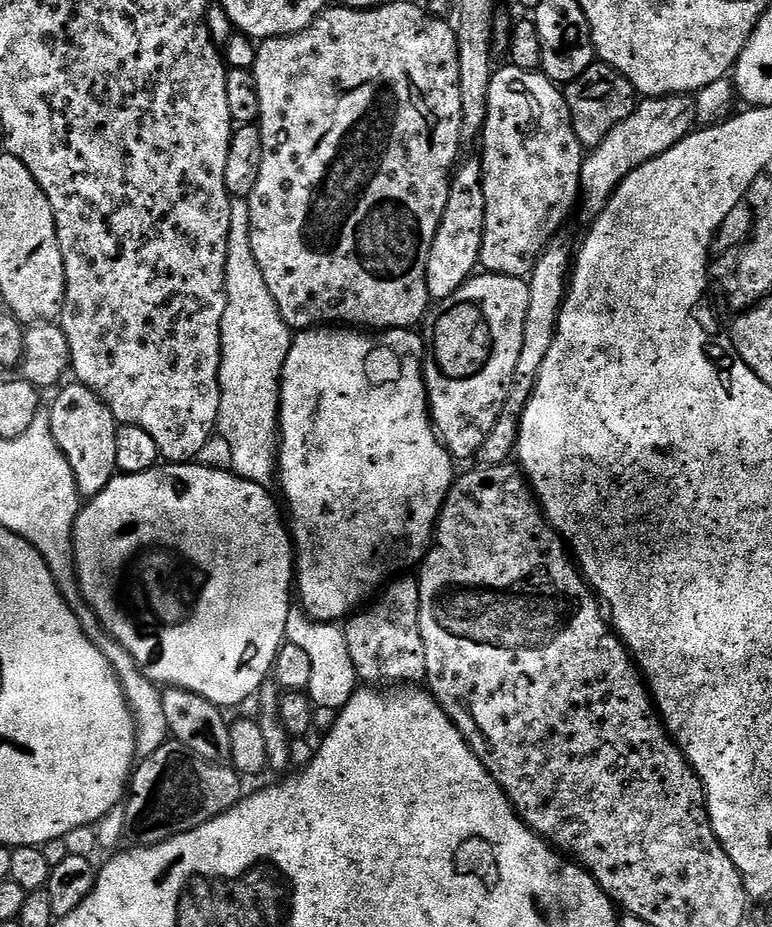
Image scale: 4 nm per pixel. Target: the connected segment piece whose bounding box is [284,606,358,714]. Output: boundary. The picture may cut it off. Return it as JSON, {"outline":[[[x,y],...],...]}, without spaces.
{"outline":[[[292,606],[289,607],[286,618],[284,639],[287,643],[306,650],[306,655],[314,666],[310,674],[310,686],[306,690],[313,705],[317,709],[325,708],[331,714],[339,713],[358,690],[354,658],[350,658],[350,646],[346,642],[343,627],[331,620],[316,620],[303,606]]]}

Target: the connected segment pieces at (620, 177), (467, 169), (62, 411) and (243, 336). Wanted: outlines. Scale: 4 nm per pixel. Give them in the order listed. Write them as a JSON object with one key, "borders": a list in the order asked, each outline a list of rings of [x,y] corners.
{"borders":[[[[691,95],[650,96],[641,99],[636,109],[606,138],[585,155],[584,165],[580,171],[579,203],[584,204],[584,212],[588,218],[595,218],[604,212],[606,205],[612,201],[612,195],[618,186],[638,166],[650,162],[654,158],[664,156],[678,142],[688,137],[688,133],[697,127],[696,102]]],[[[468,160],[455,169],[452,185],[448,188],[446,210],[436,231],[434,246],[430,246],[430,258],[426,264],[426,286],[429,297],[439,302],[450,298],[477,271],[486,226],[486,194],[484,193],[484,169],[481,161]]],[[[79,382],[71,383],[65,383],[55,393],[48,416],[46,412],[46,423],[66,462],[70,462],[70,470],[74,470],[81,497],[91,498],[118,475],[118,421],[110,406],[94,390]]],[[[233,199],[226,254],[226,314],[222,314],[220,331],[220,409],[216,427],[218,434],[226,438],[230,446],[231,471],[255,484],[271,485],[271,480],[273,483],[278,476],[280,375],[293,339],[293,329],[289,328],[282,318],[280,308],[266,286],[266,278],[262,278],[258,258],[254,258],[254,250],[250,242],[250,214],[247,199]]]]}

